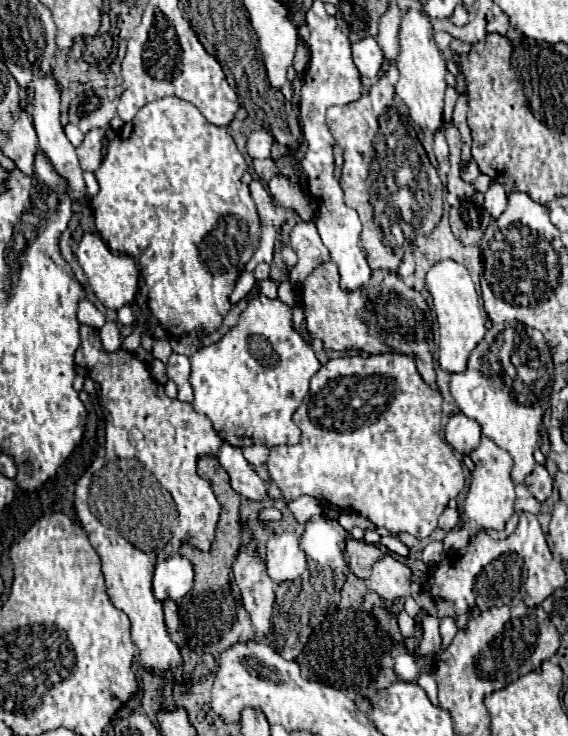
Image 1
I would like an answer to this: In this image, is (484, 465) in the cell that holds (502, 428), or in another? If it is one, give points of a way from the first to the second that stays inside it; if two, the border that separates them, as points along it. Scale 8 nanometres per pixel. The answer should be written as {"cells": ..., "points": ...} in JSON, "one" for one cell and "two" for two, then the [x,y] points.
{"cells":"two","points":[[482,435],[493,440],[499,448],[502,448],[505,452],[508,452],[508,455],[511,455],[514,462],[511,476],[515,485]]}

